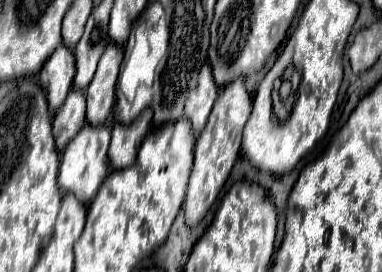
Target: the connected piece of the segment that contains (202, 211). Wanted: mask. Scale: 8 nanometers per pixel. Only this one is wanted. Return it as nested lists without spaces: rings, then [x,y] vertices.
[[[238,78],[230,86],[224,86],[220,90],[218,102],[214,104],[214,114],[210,114],[210,122],[206,130],[202,130],[194,146],[194,164],[192,164],[192,174],[190,174],[188,192],[184,200],[184,216],[186,216],[188,228],[196,228],[200,224],[200,220],[206,216],[206,212],[216,202],[224,182],[228,180],[230,170],[240,154],[242,130],[250,118],[250,112],[252,112],[252,98],[246,92],[244,78]]]

